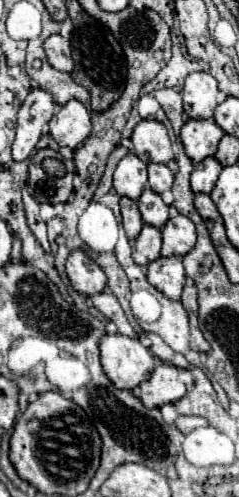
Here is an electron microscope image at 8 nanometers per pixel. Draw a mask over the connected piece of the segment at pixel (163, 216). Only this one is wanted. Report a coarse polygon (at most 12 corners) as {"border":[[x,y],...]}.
{"border":[[145,188],[137,200],[145,224],[161,228],[169,206]]}

